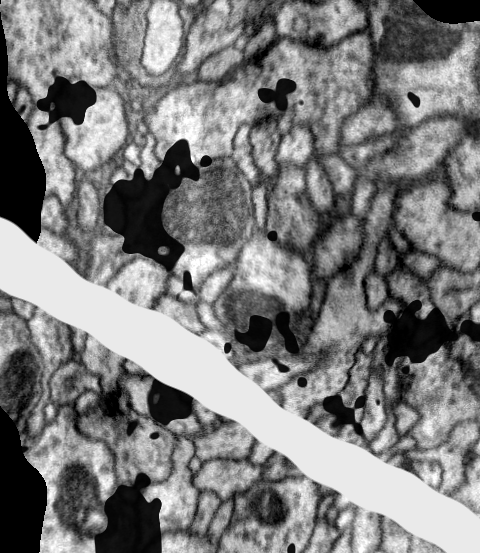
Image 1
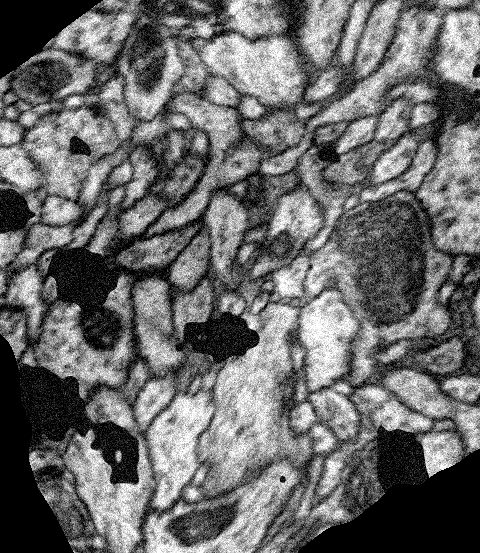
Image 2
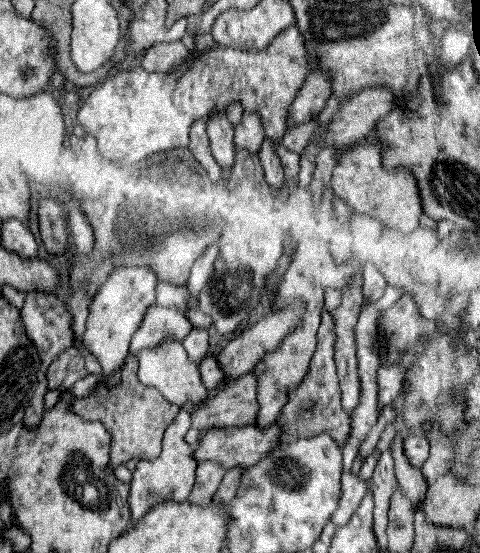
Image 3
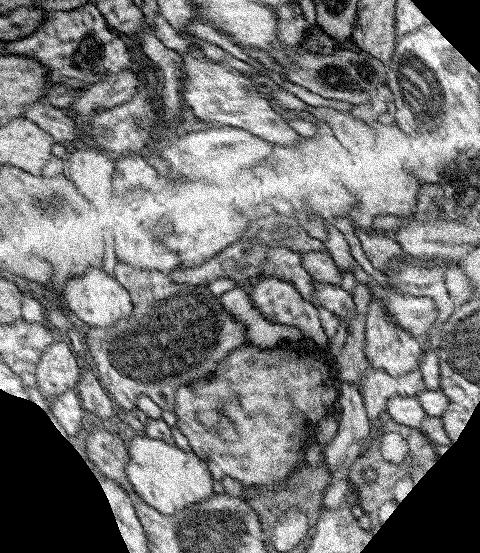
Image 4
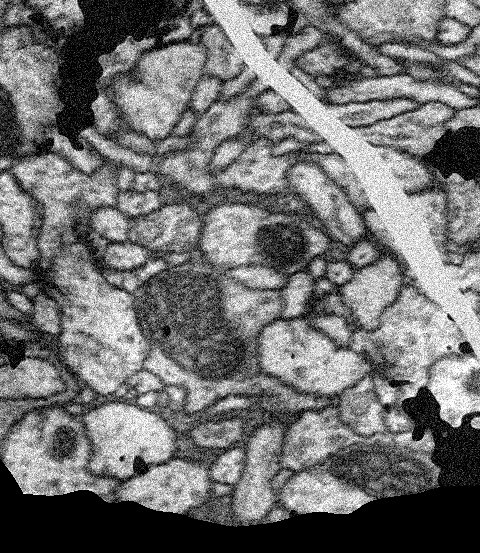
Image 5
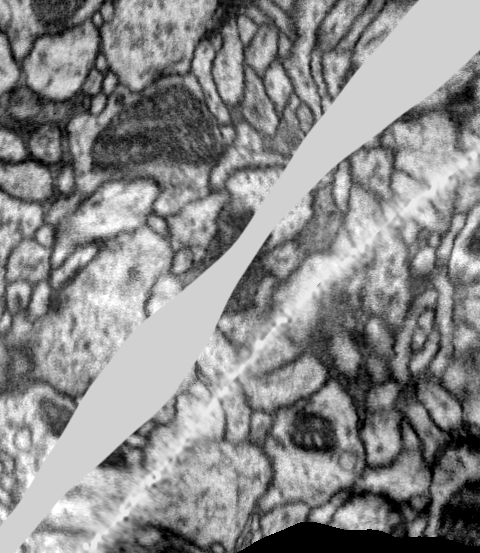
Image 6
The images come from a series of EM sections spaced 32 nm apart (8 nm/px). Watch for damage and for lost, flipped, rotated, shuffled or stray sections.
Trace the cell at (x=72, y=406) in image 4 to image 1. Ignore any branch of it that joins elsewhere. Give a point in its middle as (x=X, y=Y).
(x=51, y=215)

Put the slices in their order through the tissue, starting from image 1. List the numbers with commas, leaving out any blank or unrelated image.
1, 3, 5, 2, 6, 4

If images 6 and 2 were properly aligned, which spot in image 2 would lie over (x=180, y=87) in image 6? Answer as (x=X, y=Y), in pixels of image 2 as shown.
(x=409, y=208)

